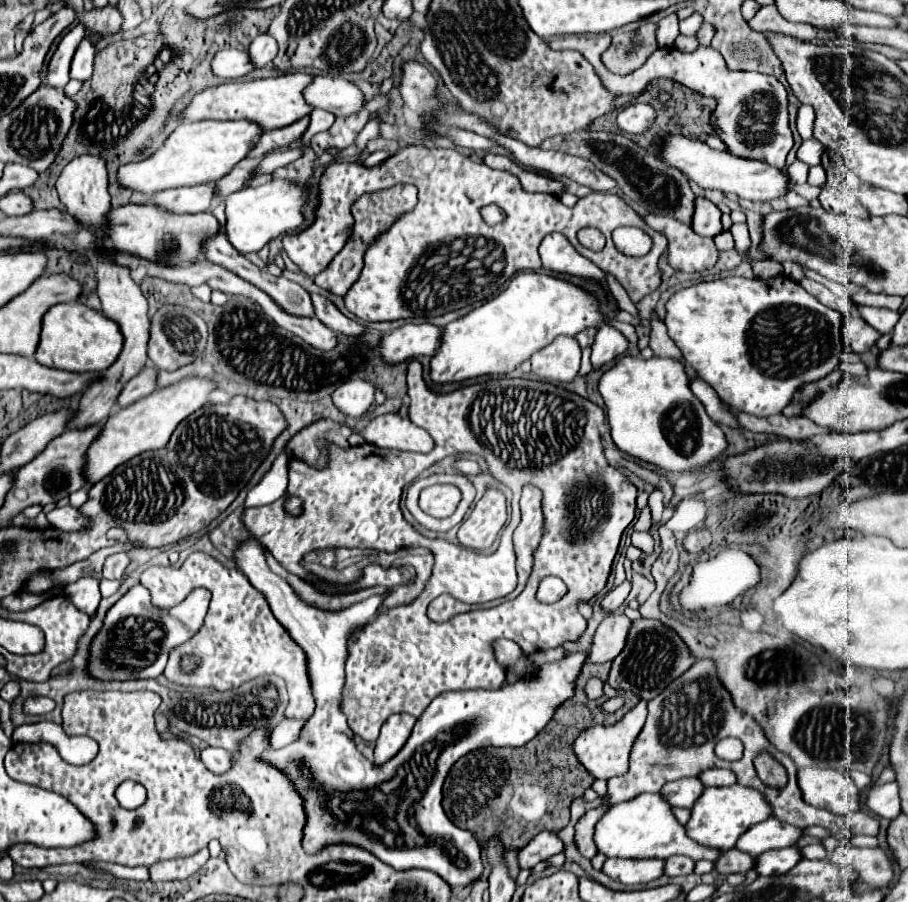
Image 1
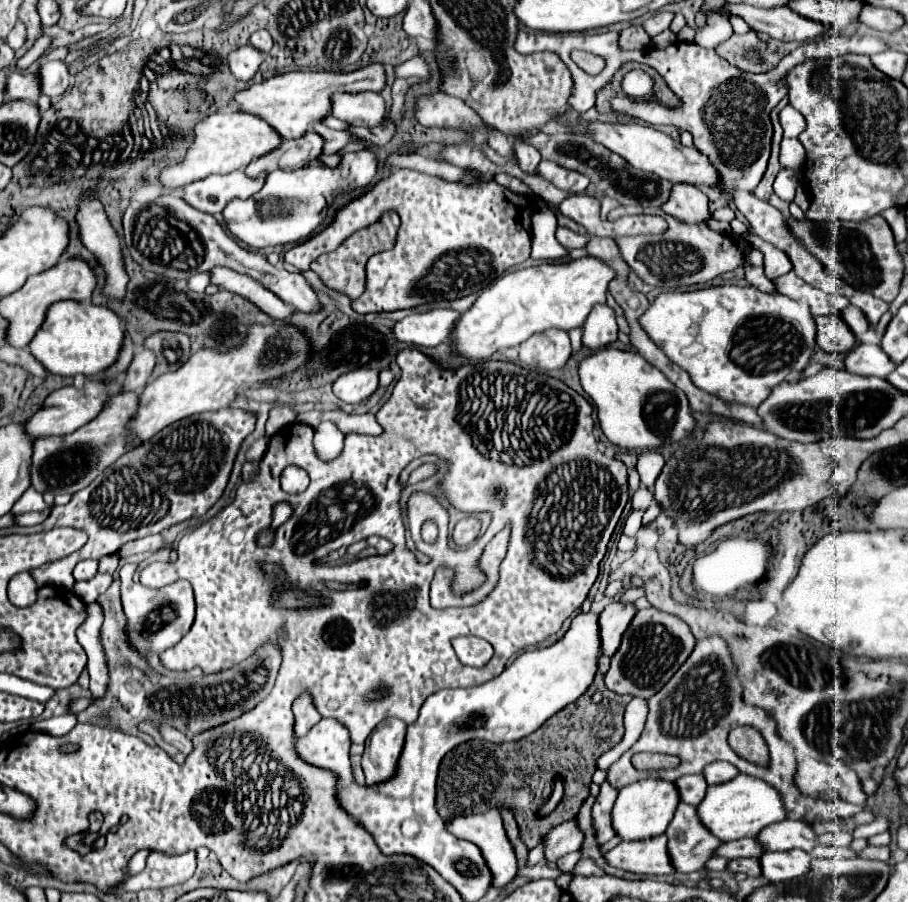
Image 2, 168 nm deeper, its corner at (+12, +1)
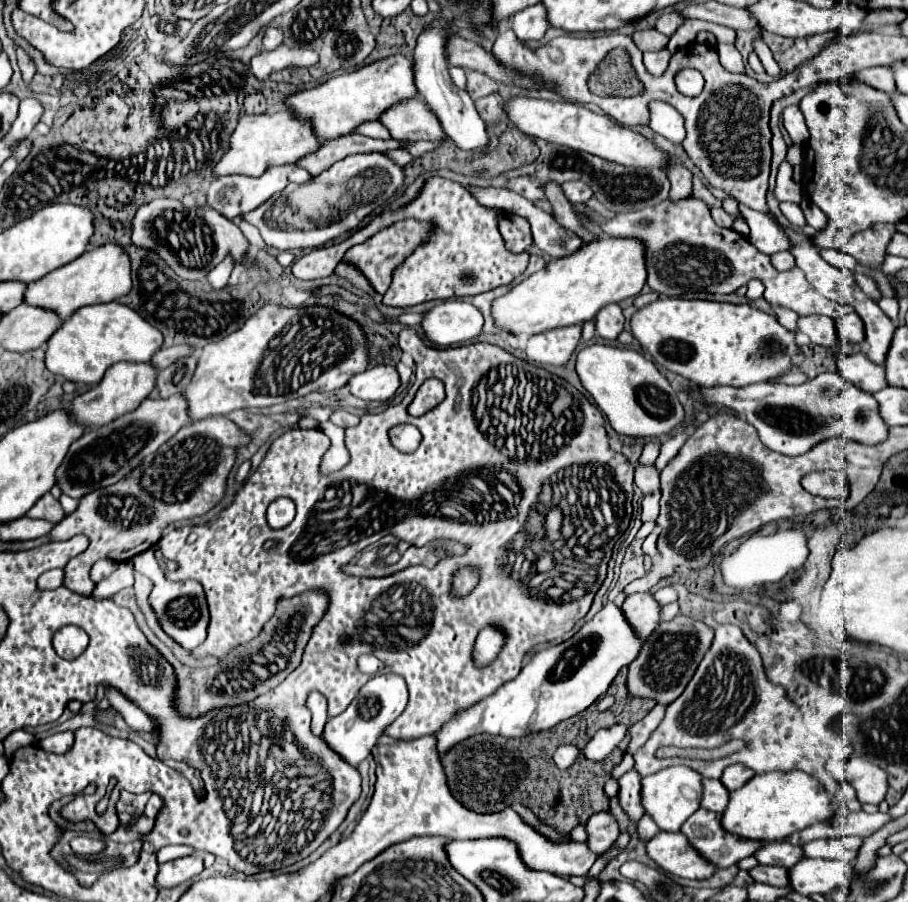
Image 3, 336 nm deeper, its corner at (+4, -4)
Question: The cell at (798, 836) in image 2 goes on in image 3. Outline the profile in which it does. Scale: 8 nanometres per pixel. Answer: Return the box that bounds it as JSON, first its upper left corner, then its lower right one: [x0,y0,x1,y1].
[802,837,862,861]

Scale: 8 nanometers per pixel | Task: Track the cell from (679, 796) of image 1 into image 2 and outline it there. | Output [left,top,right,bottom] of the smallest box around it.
[676,774,706,804]

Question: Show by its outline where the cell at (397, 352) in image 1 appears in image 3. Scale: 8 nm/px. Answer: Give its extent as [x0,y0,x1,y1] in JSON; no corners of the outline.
[422,299,482,347]

